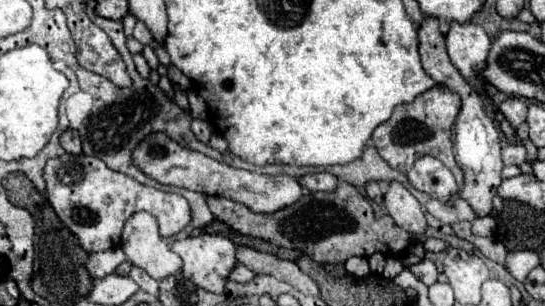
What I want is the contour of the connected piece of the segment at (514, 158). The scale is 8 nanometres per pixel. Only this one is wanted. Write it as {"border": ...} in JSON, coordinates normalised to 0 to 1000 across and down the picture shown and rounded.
{"border":[[[928,471],[921,480],[921,520],[927,539],[956,539],[965,523],[965,487],[956,471]]]}

